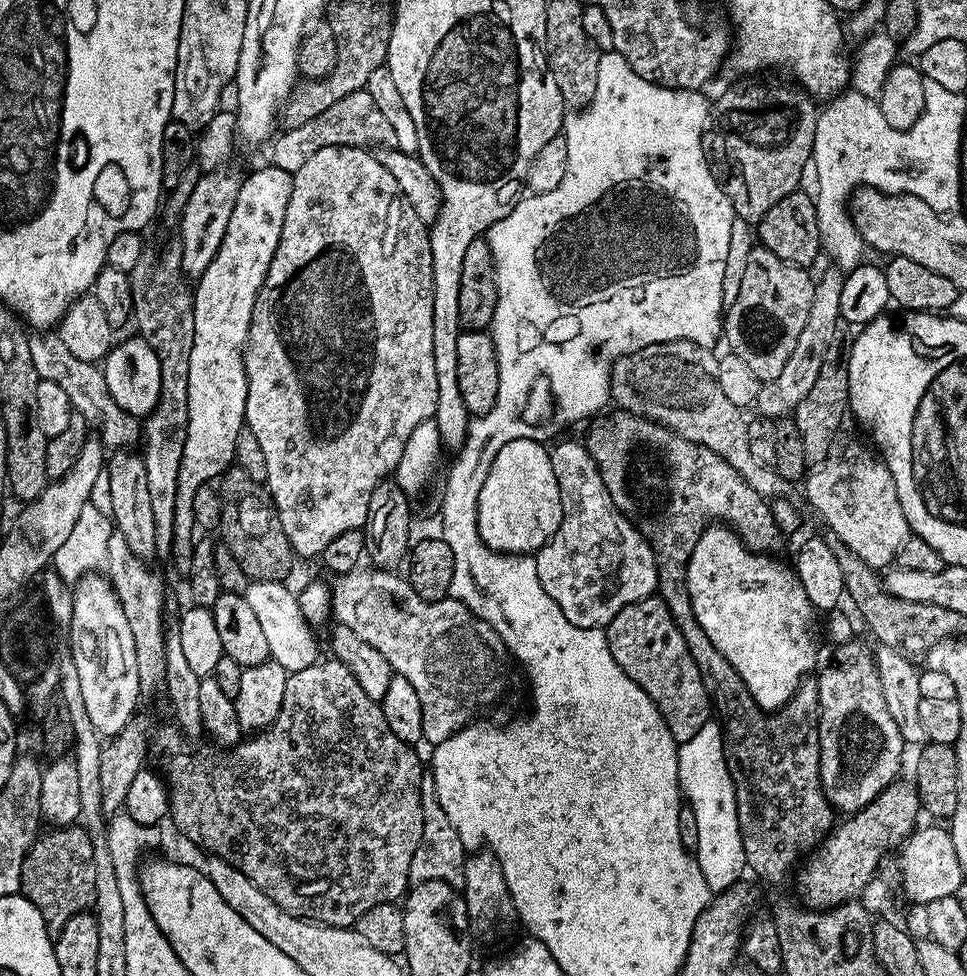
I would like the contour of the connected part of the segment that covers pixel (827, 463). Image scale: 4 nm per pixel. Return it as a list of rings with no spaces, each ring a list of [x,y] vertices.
[[[856,440],[833,444],[828,457],[807,473],[802,487],[813,510],[828,523],[827,531],[854,550],[854,554],[858,554],[858,558],[872,569],[884,570],[895,561],[910,529],[906,514],[902,514],[902,502],[898,502],[898,490],[890,470],[883,459],[865,444]]]

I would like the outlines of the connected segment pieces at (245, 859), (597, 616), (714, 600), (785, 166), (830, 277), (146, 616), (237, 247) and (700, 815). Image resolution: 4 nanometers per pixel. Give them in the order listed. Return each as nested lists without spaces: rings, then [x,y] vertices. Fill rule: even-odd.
[[[335,658],[321,659],[319,662],[306,666],[306,670],[288,673],[286,682],[286,694],[282,694],[282,710],[278,710],[278,718],[263,732],[249,735],[241,739],[240,743],[232,745],[223,753],[217,764],[207,764],[204,760],[191,760],[184,752],[176,752],[182,736],[175,727],[164,728],[155,733],[154,748],[168,755],[168,816],[172,824],[192,844],[200,848],[209,848],[207,851],[213,856],[220,856],[226,862],[230,862],[266,898],[270,898],[282,910],[286,910],[292,916],[301,916],[304,920],[315,920],[317,924],[329,924],[335,928],[352,928],[366,910],[374,910],[379,904],[391,904],[399,901],[407,893],[410,887],[408,875],[410,874],[410,862],[413,861],[414,852],[418,848],[419,839],[422,838],[422,798],[420,787],[422,776],[426,771],[425,765],[420,765],[420,756],[417,749],[411,744],[402,742],[390,726],[386,726],[386,718],[382,714],[377,701],[366,698],[366,690],[350,674],[350,670],[341,660]]]
[[[561,439],[559,441],[561,444],[558,445],[557,448],[553,447],[551,449],[554,478],[558,478],[558,490],[562,498],[562,522],[558,526],[558,530],[555,534],[541,546],[539,552],[535,553],[538,582],[542,582],[542,590],[546,590],[546,594],[550,594],[550,598],[554,598],[554,602],[558,602],[558,610],[562,610],[562,614],[567,620],[574,622],[574,626],[578,626],[579,628],[603,629],[615,618],[618,614],[618,610],[622,610],[626,606],[630,606],[642,598],[651,596],[657,591],[656,583],[658,582],[658,570],[656,569],[656,556],[652,552],[652,545],[649,544],[647,536],[612,504],[610,494],[604,488],[602,474],[594,462],[594,458],[589,454],[587,447],[585,447],[581,441],[579,444],[576,440],[563,440],[564,439]]]
[[[709,526],[698,538],[694,554],[688,563],[688,593],[698,618],[698,626],[706,630],[706,638],[738,670],[746,690],[766,712],[775,712],[790,703],[792,696],[801,691],[804,675],[815,669],[816,664],[816,617],[818,612],[812,607],[806,591],[791,567],[779,564],[768,554],[752,552],[740,537],[728,526]]]
[[[795,83],[789,84],[744,84],[741,88],[732,88],[721,94],[710,108],[710,127],[706,132],[706,155],[708,168],[723,190],[724,196],[730,198],[733,213],[741,220],[758,222],[775,206],[782,202],[786,194],[801,187],[800,179],[804,176],[804,167],[809,167],[816,118],[817,101],[809,96],[803,88]]]
[[[832,266],[815,281],[816,289],[810,306],[810,318],[806,318],[806,326],[802,326],[802,334],[798,334],[798,342],[794,342],[794,350],[790,350],[790,358],[786,358],[786,366],[782,366],[782,374],[770,381],[769,390],[763,397],[763,415],[768,418],[784,418],[789,415],[810,394],[810,389],[818,379],[822,370],[822,362],[826,359],[826,350],[836,333],[837,324],[841,323],[840,303],[842,302],[842,282],[845,273],[839,267]]]
[[[113,531],[110,546],[106,550],[106,575],[113,590],[122,602],[122,610],[126,613],[126,623],[130,626],[130,634],[134,638],[134,655],[138,662],[138,682],[141,693],[148,694],[165,683],[166,654],[164,653],[164,633],[166,623],[162,616],[164,610],[164,592],[160,580],[148,569],[145,561],[138,559],[134,550],[126,544],[122,534]]]
[[[265,166],[250,173],[248,177],[245,175],[238,190],[238,198],[234,202],[234,214],[230,214],[230,222],[226,226],[226,238],[222,238],[222,246],[218,246],[214,262],[206,266],[206,270],[194,284],[194,342],[190,350],[188,375],[188,437],[184,443],[184,457],[174,481],[176,513],[172,516],[172,552],[183,562],[191,561],[194,556],[192,532],[197,531],[194,494],[198,494],[198,490],[209,482],[223,476],[226,469],[233,467],[236,458],[235,443],[240,430],[246,426],[244,411],[248,387],[243,347],[248,342],[256,295],[266,278],[266,270],[270,270],[270,258],[274,258],[274,250],[278,250],[278,242],[282,238],[282,222],[286,218],[286,202],[290,202],[291,189],[292,173],[281,168]]]
[[[708,719],[685,744],[679,745],[680,774],[679,784],[681,795],[687,805],[694,810],[698,827],[698,842],[694,849],[699,869],[709,889],[715,894],[724,892],[736,884],[747,869],[745,848],[741,838],[741,827],[738,826],[737,801],[738,786],[734,778],[726,771],[724,754],[724,733],[715,719]]]

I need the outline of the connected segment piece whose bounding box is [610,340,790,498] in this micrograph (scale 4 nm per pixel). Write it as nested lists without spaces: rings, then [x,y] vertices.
[[[675,340],[674,342],[662,342],[661,344],[651,344],[642,350],[634,350],[634,354],[626,354],[622,358],[618,358],[612,363],[612,377],[610,378],[610,390],[612,395],[610,397],[611,403],[615,405],[619,411],[634,412],[637,416],[646,416],[649,420],[656,420],[659,424],[667,424],[672,432],[676,432],[682,438],[686,438],[695,444],[701,444],[703,448],[714,450],[714,454],[718,454],[726,462],[730,462],[730,466],[734,466],[734,470],[738,470],[738,474],[742,474],[745,482],[754,490],[758,490],[758,494],[765,498],[780,498],[785,494],[784,491],[790,488],[789,481],[783,480],[780,475],[776,473],[775,467],[758,462],[758,458],[754,458],[754,454],[750,454],[750,442],[748,441],[748,426],[743,416],[741,409],[734,406],[734,402],[730,402],[730,398],[726,398],[726,394],[722,394],[722,386],[718,386],[718,366],[720,361],[717,353],[710,348],[700,348],[694,342],[689,340]]]

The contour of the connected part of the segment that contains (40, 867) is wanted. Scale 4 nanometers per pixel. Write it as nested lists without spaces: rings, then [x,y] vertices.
[[[81,826],[53,827],[50,832],[37,835],[22,862],[20,892],[42,914],[48,935],[55,938],[74,918],[74,914],[89,911],[95,902],[94,847]]]

